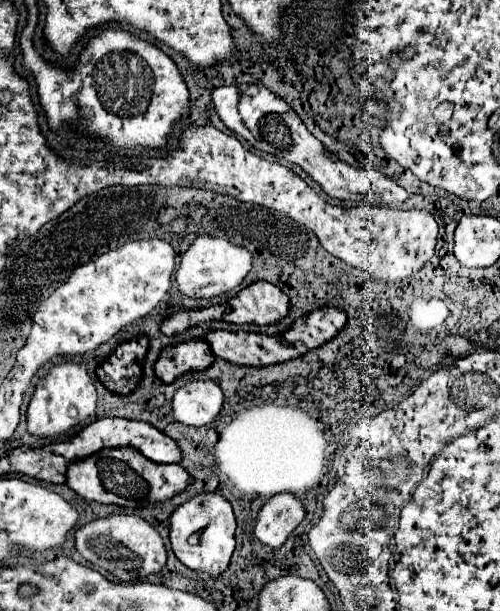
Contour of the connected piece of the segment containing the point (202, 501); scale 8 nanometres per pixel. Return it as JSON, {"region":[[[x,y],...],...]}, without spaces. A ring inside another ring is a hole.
{"region":[[[216,493],[198,495],[182,503],[170,517],[170,541],[174,555],[190,569],[206,571],[212,577],[222,575],[228,569],[234,551],[234,529],[236,519],[230,503]]]}

